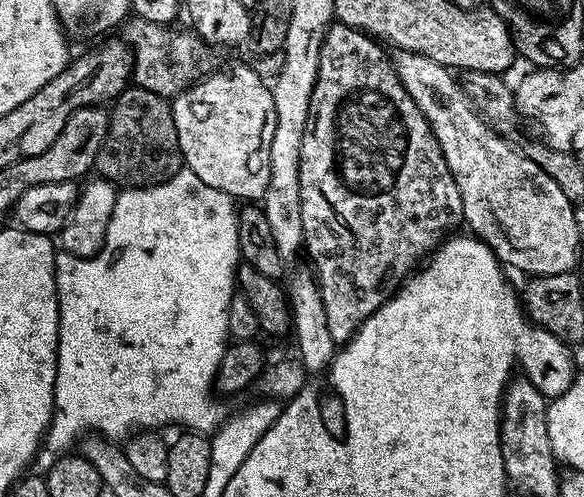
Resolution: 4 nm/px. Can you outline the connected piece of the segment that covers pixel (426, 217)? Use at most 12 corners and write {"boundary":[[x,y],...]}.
{"boundary":[[333,22],[300,150],[336,345],[465,222],[432,125]]}

